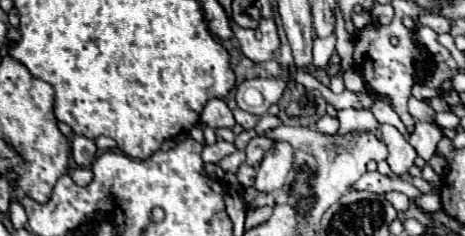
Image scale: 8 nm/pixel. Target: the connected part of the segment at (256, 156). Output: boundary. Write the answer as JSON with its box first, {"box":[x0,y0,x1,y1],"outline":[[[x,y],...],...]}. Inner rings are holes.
{"box":[245,136,275,168],"outline":[[[255,136],[255,138],[251,138],[249,144],[247,144],[247,150],[245,150],[247,152],[247,164],[253,166],[253,168],[259,168],[265,152],[269,148],[273,148],[273,144],[275,144],[275,140],[271,140],[267,136]]]}

